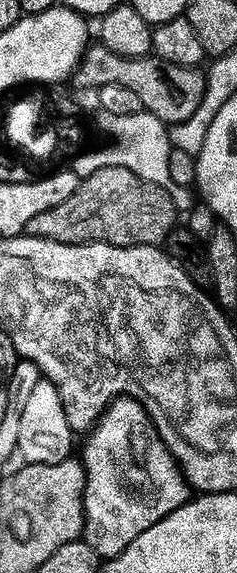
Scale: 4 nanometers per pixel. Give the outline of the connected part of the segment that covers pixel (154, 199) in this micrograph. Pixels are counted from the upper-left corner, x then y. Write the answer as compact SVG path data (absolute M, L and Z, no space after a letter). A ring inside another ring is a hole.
M112 167L81 179L78 190L64 204L36 216L26 234L65 246L87 246L93 242L109 246L161 247L175 229L180 212L169 191L149 183L127 168Z

